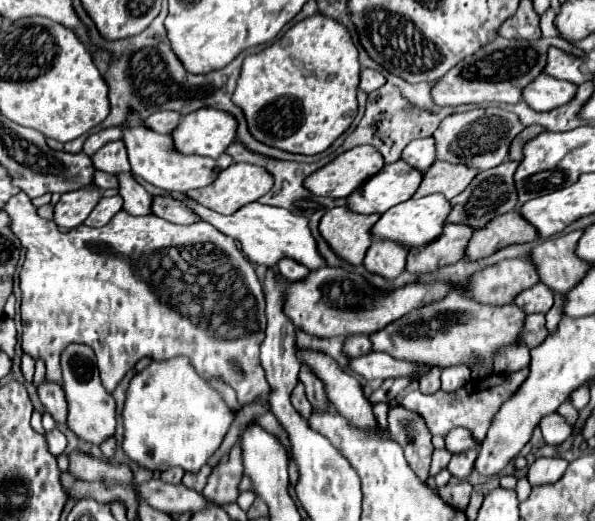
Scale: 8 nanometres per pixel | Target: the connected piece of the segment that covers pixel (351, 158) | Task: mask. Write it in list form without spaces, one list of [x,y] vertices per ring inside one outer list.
[[[359,145],[337,155],[325,167],[313,171],[305,185],[313,195],[345,199],[367,179],[383,169],[381,153],[371,145]]]

